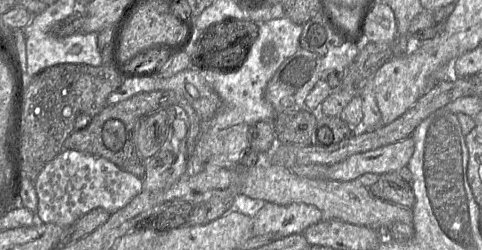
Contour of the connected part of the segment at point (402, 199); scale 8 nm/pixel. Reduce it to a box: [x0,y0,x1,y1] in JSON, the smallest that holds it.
[369,172,415,209]

